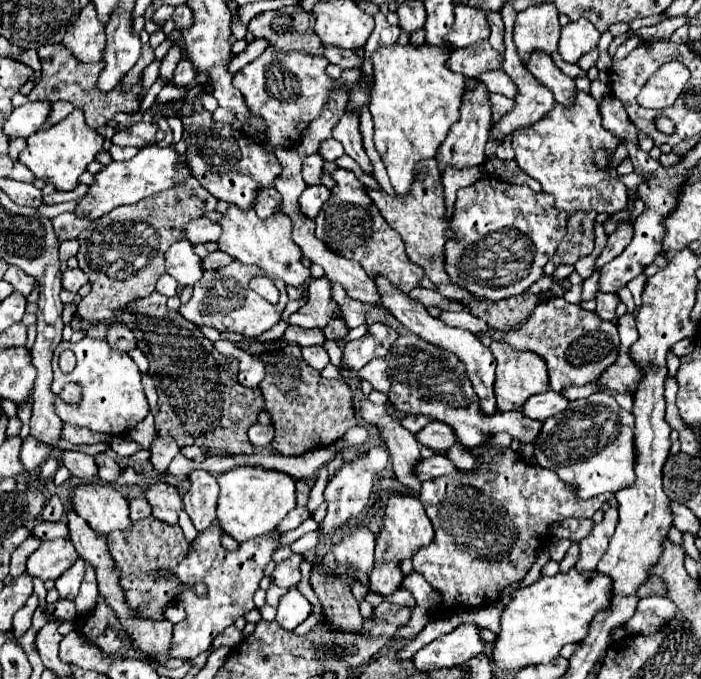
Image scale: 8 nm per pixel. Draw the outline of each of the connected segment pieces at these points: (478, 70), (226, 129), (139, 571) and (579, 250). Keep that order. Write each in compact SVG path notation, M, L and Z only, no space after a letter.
M482 39L466 49L456 49L448 59L448 67L456 69L464 77L480 77L486 71L502 69L502 63L504 55L492 49L488 39Z
M194 99L196 113L184 119L184 141L188 143L188 165L192 165L192 175L220 201L238 205L240 209L252 209L258 193L264 187L274 187L276 177L282 173L282 165L276 157L268 157L260 145L252 145L240 137L240 129L226 123L216 123L212 113L208 113L198 99Z
M144 519L136 523L132 533L110 533L108 535L108 553L112 555L114 567L120 573L120 587L126 597L126 605L138 615L152 621L164 621L164 607L174 603L178 593L186 587L176 575L160 575L160 571L172 571L184 559L188 551L188 541L180 525L168 525L158 519Z
M576 213L576 217L568 217L568 233L564 237L564 243L558 245L558 251L554 253L552 261L544 267L544 275L552 275L560 265L574 265L578 259L586 257L594 249L594 217L596 213Z

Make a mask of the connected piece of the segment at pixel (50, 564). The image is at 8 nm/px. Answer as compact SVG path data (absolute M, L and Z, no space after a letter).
M70 539L42 541L42 545L28 557L26 571L42 581L56 581L64 571L68 571L78 559L78 553Z

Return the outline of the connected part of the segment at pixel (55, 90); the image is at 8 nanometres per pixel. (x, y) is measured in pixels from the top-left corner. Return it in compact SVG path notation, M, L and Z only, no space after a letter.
M60 43L58 45L44 45L38 49L38 53L40 53L40 61L42 61L42 79L30 91L28 99L30 101L40 101L40 99L68 101L76 109L84 111L88 127L98 129L100 121L102 121L102 97L100 97L100 89L96 89L96 77L100 73L102 61L92 63L92 65L84 65L82 61L76 61Z

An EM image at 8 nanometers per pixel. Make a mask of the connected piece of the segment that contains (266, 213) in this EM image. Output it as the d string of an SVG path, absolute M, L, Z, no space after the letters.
M266 189L264 193L260 193L260 205L256 205L256 215L260 219L268 219L276 213L282 211L282 201L280 201L280 193L276 189Z

